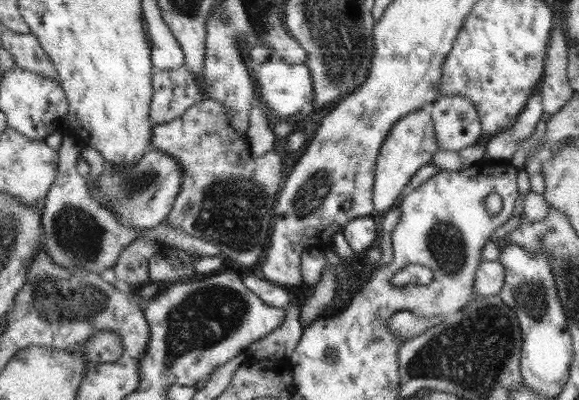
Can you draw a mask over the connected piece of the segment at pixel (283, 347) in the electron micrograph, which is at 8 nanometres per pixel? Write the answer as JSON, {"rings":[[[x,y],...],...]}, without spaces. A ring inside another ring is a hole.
{"rings":[[[289,302],[289,305],[285,307],[287,317],[285,317],[283,325],[273,329],[274,331],[263,339],[251,343],[245,349],[247,359],[254,360],[255,357],[283,357],[288,359],[291,353],[295,351],[304,331],[301,320],[299,320],[300,309],[301,304]]]}

